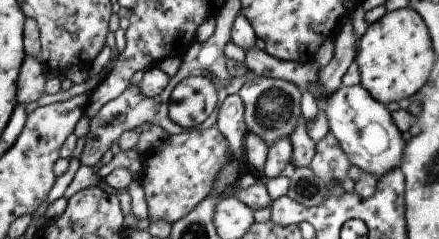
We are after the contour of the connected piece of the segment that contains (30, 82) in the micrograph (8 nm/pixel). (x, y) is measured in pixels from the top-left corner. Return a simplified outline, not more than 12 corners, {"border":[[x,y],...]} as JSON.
{"border":[[26,54],[17,106],[45,95],[44,64]]}

